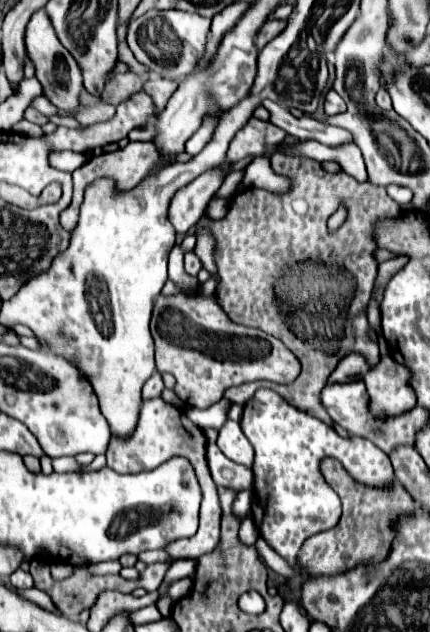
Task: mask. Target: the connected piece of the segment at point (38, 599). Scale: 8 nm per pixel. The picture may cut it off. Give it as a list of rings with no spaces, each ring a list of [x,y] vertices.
[[[33,588],[33,590],[17,590],[19,594],[23,594],[25,598],[29,598],[29,600],[33,600],[35,604],[39,604],[39,606],[43,606],[45,610],[49,610],[49,612],[57,612],[57,608],[53,606],[53,600],[49,598],[49,594],[45,594],[45,592],[41,592],[41,590],[37,590],[37,588]]]

